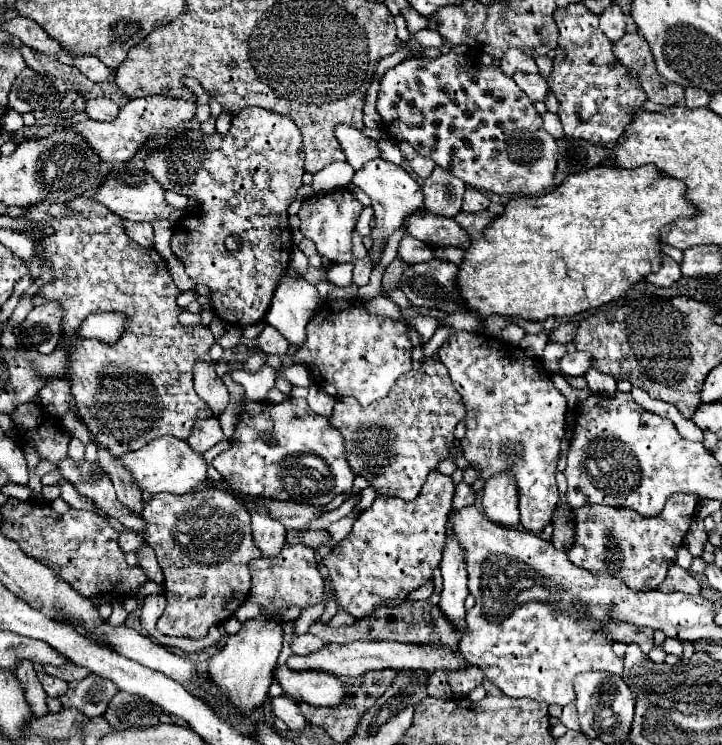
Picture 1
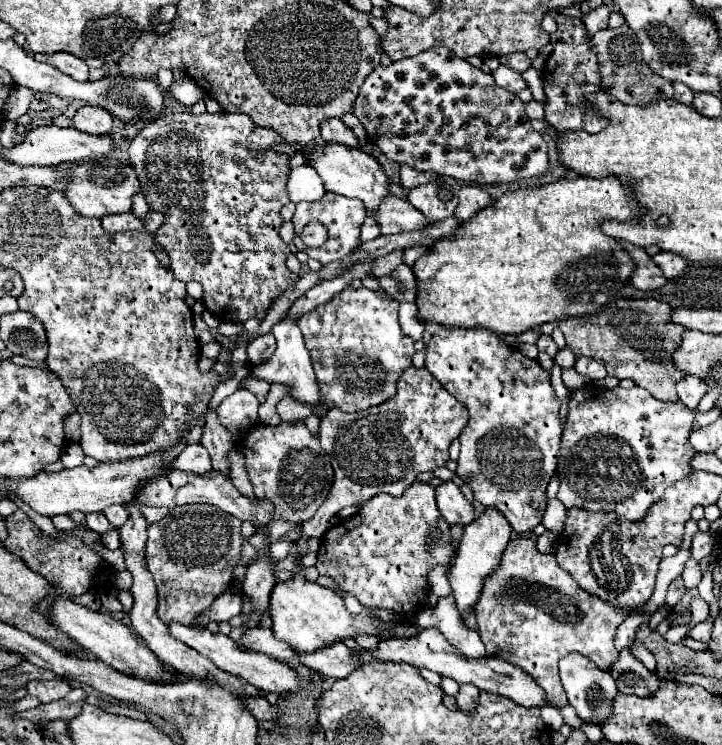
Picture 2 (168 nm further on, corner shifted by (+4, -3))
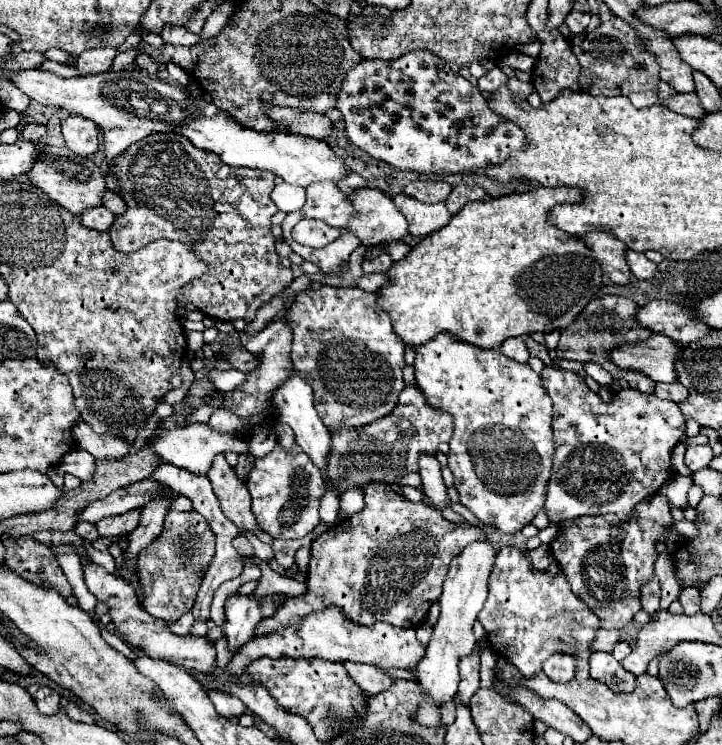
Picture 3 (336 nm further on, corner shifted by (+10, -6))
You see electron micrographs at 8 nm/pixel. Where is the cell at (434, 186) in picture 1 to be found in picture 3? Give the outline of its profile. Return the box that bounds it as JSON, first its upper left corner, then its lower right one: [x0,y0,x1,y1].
[394,193,450,237]

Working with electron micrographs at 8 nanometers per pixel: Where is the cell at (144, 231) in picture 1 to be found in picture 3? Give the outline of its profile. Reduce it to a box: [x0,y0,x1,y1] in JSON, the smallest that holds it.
[80,205,116,231]

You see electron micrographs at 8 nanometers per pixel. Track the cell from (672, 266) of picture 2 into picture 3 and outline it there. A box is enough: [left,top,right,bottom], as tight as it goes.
[626,251,658,279]

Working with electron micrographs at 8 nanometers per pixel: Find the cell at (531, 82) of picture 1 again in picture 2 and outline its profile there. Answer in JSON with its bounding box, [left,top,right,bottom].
[492,66,528,92]

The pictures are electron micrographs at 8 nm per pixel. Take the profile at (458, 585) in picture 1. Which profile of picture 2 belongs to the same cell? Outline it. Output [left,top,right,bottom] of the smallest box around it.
[416,598,486,658]

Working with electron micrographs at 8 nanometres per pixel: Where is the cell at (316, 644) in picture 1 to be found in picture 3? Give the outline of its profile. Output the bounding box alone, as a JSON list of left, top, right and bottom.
[342,661,392,695]

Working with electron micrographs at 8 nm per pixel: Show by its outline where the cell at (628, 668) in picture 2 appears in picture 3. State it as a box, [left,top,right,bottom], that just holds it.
[590,651,636,693]

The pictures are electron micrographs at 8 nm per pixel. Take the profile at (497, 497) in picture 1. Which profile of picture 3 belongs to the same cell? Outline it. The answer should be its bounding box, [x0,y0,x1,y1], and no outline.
[416,541,496,727]

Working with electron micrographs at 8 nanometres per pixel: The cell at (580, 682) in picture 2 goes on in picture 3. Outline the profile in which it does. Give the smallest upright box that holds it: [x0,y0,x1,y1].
[544,655,576,683]

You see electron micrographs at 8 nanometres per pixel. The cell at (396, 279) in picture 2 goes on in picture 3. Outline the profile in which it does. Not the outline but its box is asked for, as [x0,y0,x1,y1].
[356,273,388,293]

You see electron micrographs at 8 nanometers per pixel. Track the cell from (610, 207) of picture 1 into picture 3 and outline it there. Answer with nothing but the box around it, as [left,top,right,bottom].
[380,187,604,349]

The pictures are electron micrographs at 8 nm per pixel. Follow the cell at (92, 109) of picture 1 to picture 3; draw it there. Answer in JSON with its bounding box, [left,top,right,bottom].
[62,115,100,157]

